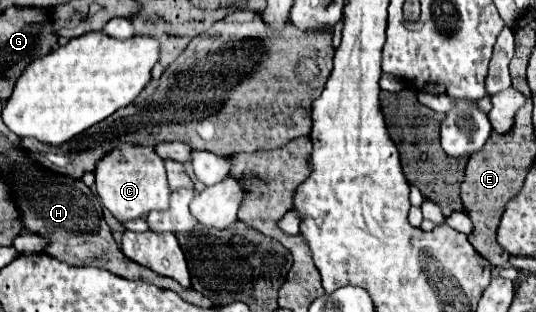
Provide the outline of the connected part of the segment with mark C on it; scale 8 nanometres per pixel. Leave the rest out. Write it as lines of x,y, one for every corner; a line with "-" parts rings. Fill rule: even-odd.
120,145
118,149
110,151
94,169
96,175
96,191
106,209
118,221
130,221
138,217
146,217
150,211
166,211
168,207
168,181
164,161
154,153
152,147
140,145

